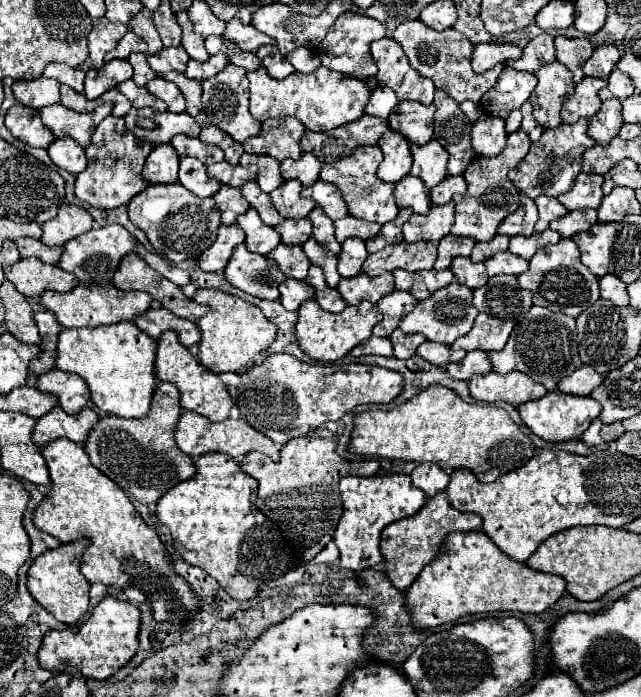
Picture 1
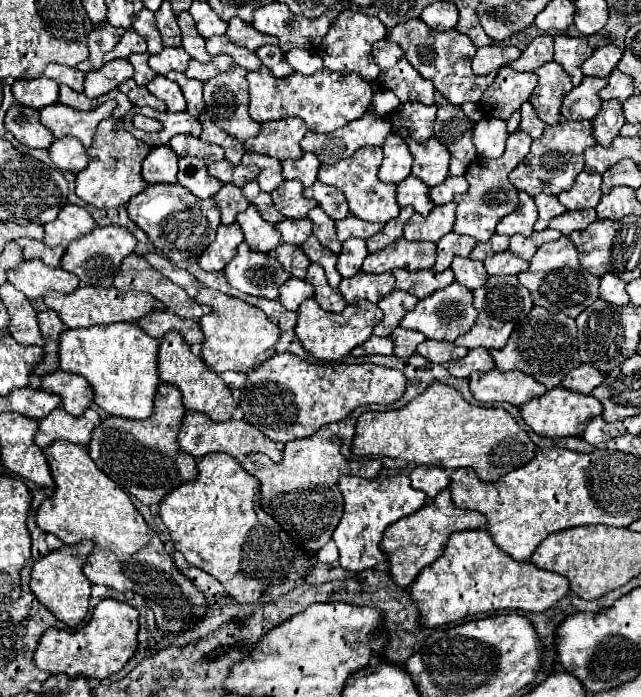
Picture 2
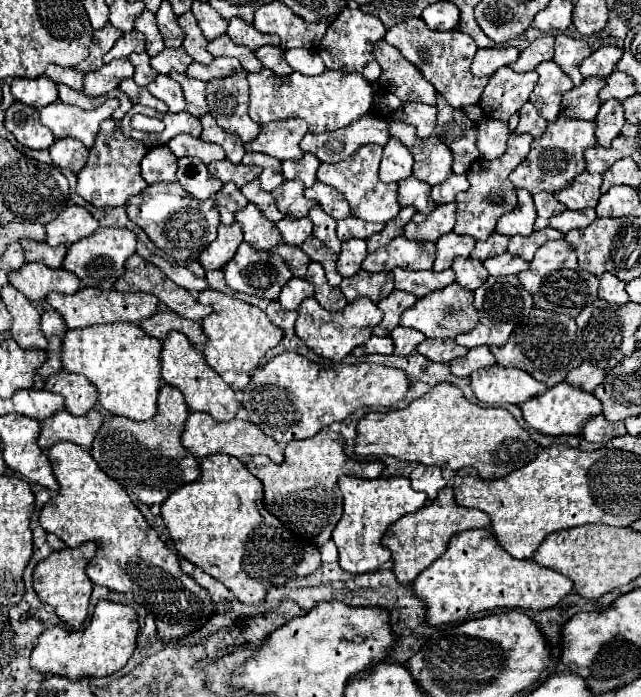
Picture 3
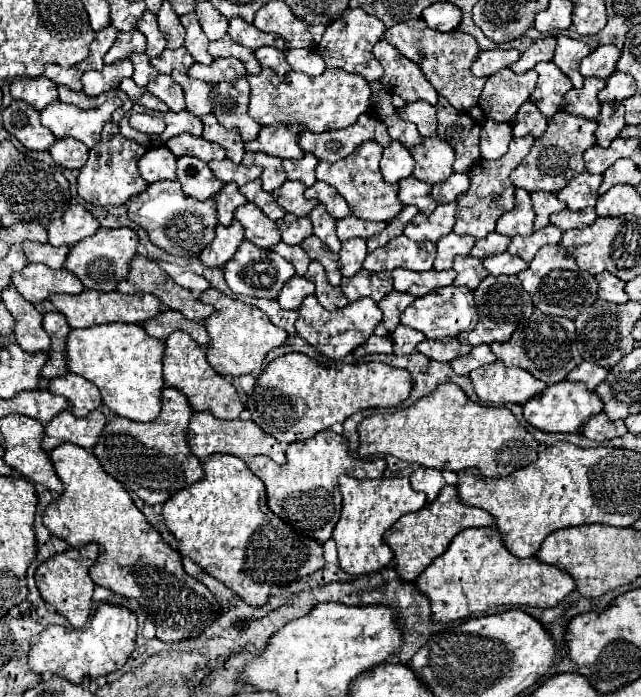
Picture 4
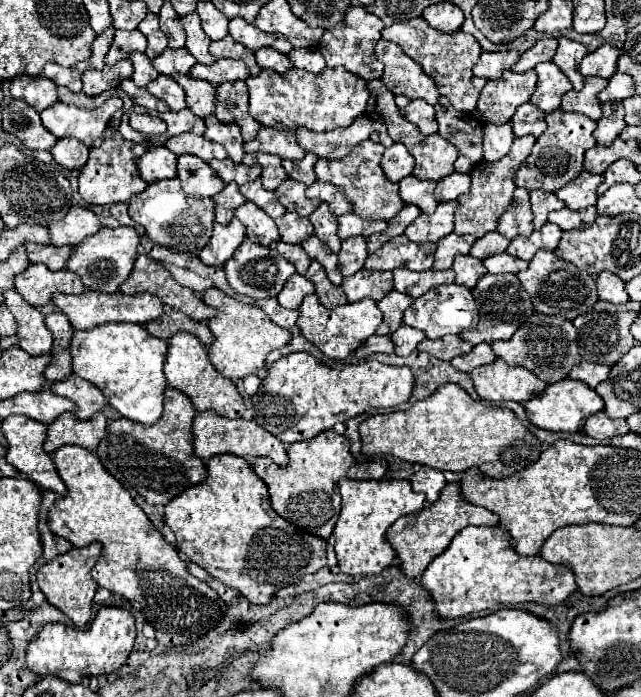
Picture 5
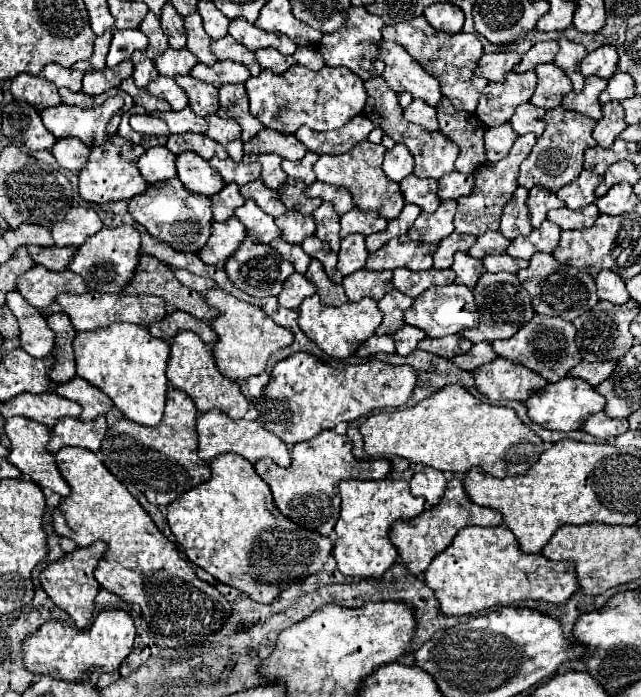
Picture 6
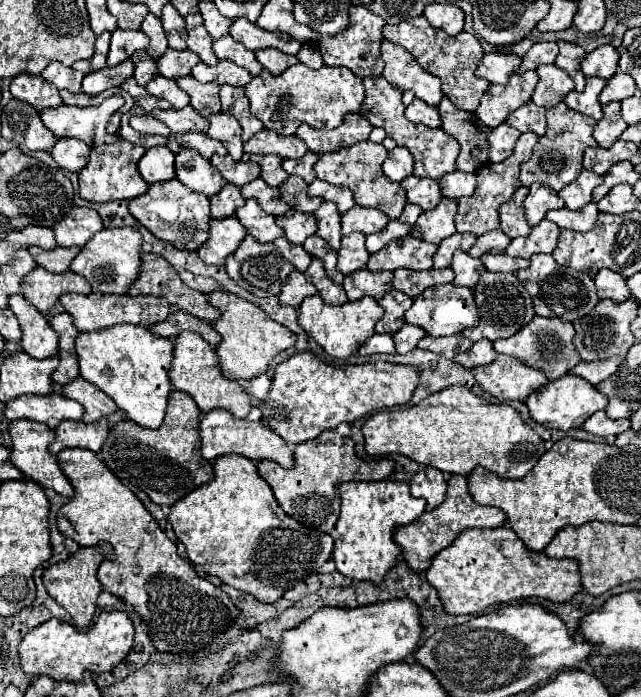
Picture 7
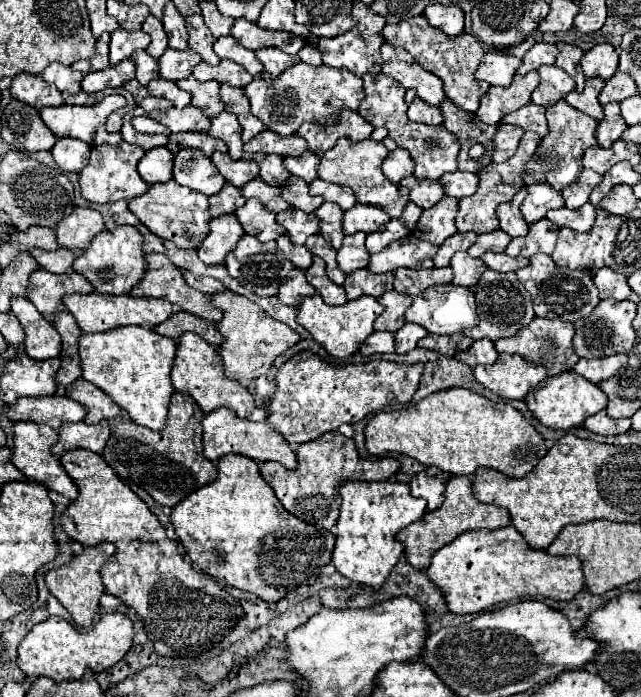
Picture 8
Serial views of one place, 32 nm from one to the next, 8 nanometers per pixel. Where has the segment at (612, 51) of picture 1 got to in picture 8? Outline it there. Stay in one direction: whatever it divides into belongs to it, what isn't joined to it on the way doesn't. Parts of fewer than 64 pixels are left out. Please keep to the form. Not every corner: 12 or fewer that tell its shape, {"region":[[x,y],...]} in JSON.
{"region":[[610,44],[584,52],[586,78],[608,80],[618,70],[618,52]]}

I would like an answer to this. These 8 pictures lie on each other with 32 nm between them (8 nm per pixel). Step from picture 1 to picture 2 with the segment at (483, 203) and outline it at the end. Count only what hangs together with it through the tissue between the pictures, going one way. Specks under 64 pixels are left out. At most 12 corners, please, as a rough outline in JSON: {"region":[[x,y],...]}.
{"region":[[524,130],[500,158],[472,160],[452,232],[488,242],[518,208],[508,174],[530,152]]}

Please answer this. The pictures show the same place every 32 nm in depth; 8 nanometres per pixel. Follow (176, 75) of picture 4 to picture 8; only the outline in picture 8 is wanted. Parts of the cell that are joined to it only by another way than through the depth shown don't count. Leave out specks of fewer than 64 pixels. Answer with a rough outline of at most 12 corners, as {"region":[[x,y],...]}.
{"region":[[196,78],[176,82],[192,96],[192,106],[208,118],[220,114],[218,82]]}

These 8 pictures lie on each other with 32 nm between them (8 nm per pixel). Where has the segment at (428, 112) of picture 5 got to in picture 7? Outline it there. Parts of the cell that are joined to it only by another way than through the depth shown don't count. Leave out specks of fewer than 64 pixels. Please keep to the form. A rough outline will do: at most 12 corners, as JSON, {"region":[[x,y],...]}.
{"region":[[414,98],[406,118],[428,128],[440,126],[434,106]]}

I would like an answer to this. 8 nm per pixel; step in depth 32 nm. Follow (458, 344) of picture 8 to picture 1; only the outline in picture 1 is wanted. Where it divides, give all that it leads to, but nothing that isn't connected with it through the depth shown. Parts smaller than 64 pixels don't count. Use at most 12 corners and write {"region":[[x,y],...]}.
{"region":[[422,342],[416,348],[420,358],[434,366],[458,362],[466,356],[446,344]]}

